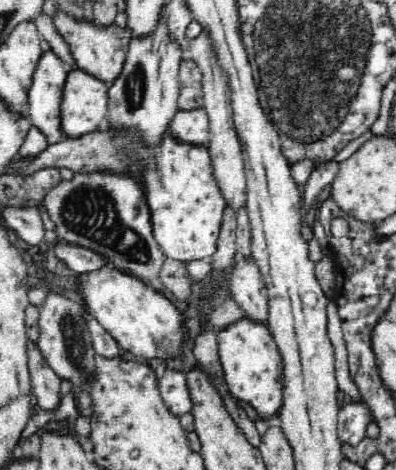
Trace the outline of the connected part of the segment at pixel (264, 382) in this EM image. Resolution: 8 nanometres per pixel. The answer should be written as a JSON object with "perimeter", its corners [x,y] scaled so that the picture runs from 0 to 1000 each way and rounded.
{"perimeter":[[[636,677],[604,679],[553,704],[548,730],[581,834],[631,860],[662,894],[699,883],[715,857],[717,770],[674,691]]]}

